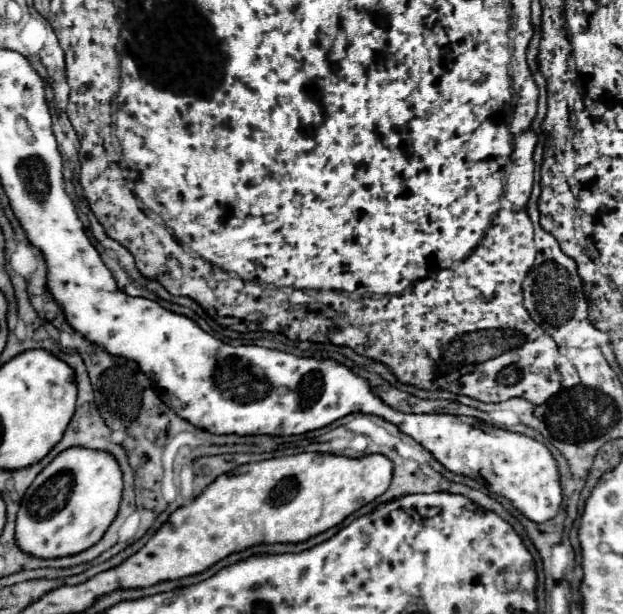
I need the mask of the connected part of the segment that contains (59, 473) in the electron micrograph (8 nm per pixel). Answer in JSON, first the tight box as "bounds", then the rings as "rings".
{"bounds":[14,447,122,559],"rings":[[[72,447],[62,451],[28,487],[16,515],[14,539],[26,555],[58,559],[96,545],[116,519],[122,497],[122,471],[110,453]]]}

